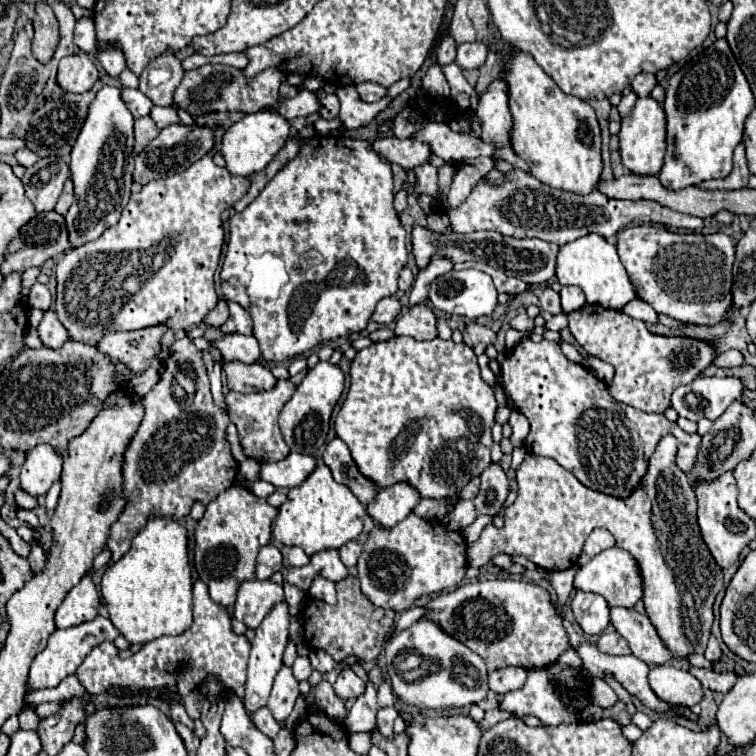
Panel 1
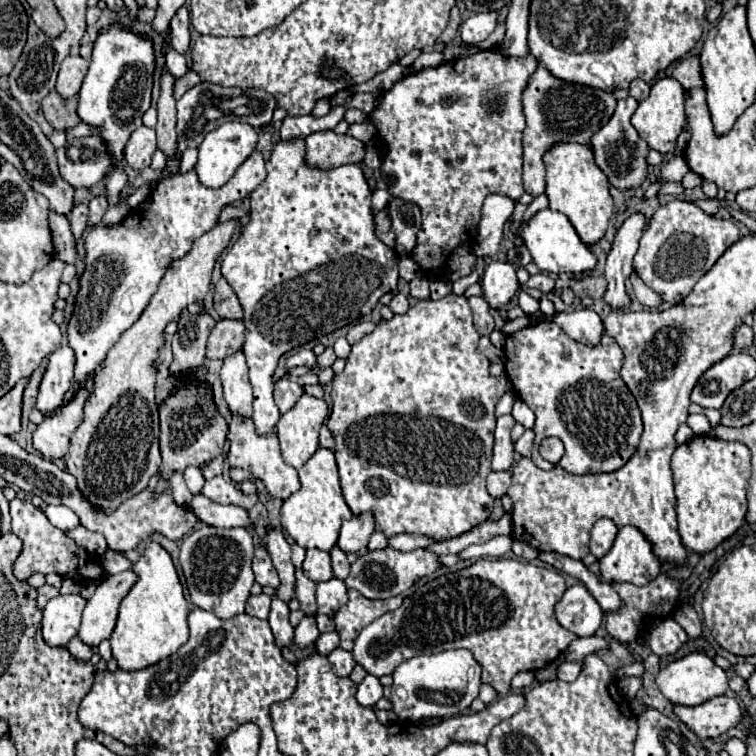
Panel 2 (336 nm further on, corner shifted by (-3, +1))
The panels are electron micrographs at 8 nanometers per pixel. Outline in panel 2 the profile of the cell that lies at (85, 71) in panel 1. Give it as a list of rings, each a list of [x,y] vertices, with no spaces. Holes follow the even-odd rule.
[[[68,55],[62,61],[62,67],[60,67],[58,81],[56,81],[56,91],[64,99],[74,97],[80,91],[80,85],[82,85],[82,79],[84,79],[86,71],[88,71],[88,61],[86,59],[82,59],[80,55]]]

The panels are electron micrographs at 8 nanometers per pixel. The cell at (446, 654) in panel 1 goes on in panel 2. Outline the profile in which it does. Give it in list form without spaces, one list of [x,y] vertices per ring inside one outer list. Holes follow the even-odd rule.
[[[450,649],[434,655],[420,655],[408,659],[392,673],[392,697],[394,713],[400,719],[420,721],[428,717],[452,717],[466,713],[470,703],[478,697],[480,689],[480,665],[466,649]]]

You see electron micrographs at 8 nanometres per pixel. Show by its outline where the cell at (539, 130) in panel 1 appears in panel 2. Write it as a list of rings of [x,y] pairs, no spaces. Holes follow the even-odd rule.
[[[558,143],[546,155],[546,195],[550,199],[550,209],[564,213],[574,225],[578,237],[586,245],[598,243],[612,217],[612,197],[610,185],[604,173],[594,163],[594,153],[590,145],[578,143]]]

